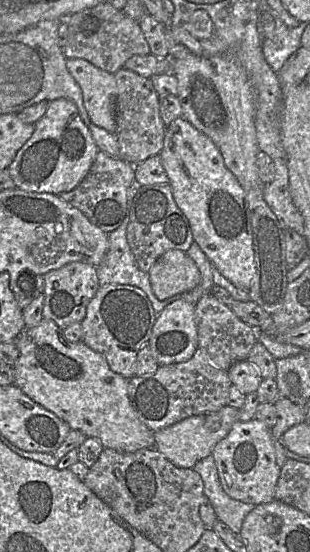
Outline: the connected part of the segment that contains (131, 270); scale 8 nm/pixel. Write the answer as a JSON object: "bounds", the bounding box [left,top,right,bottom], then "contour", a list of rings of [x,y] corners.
{"bounds":[97,209,210,315],"contour":[[[127,209],[121,225],[108,234],[108,250],[102,263],[97,267],[99,286],[118,284],[138,287],[146,293],[157,315],[177,299],[183,299],[196,306],[204,294],[210,293],[208,290],[202,290],[200,286],[190,295],[182,293],[163,301],[157,299],[152,291],[149,274],[139,269],[127,242],[126,229],[130,211],[131,209]]]}

